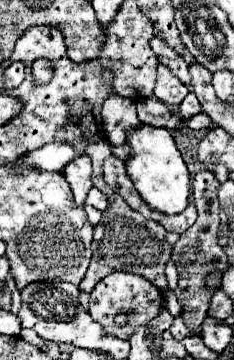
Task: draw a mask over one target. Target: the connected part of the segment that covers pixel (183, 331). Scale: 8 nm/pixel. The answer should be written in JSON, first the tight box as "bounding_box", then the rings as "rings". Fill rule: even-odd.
{"bounding_box":[171,315,201,341],"rings":[[[177,315],[175,319],[173,319],[173,325],[171,325],[171,333],[173,333],[173,337],[177,339],[177,341],[181,341],[183,337],[187,337],[187,335],[201,335],[201,327],[197,329],[190,329],[185,327],[185,323],[183,323],[183,317],[181,315]]]}

